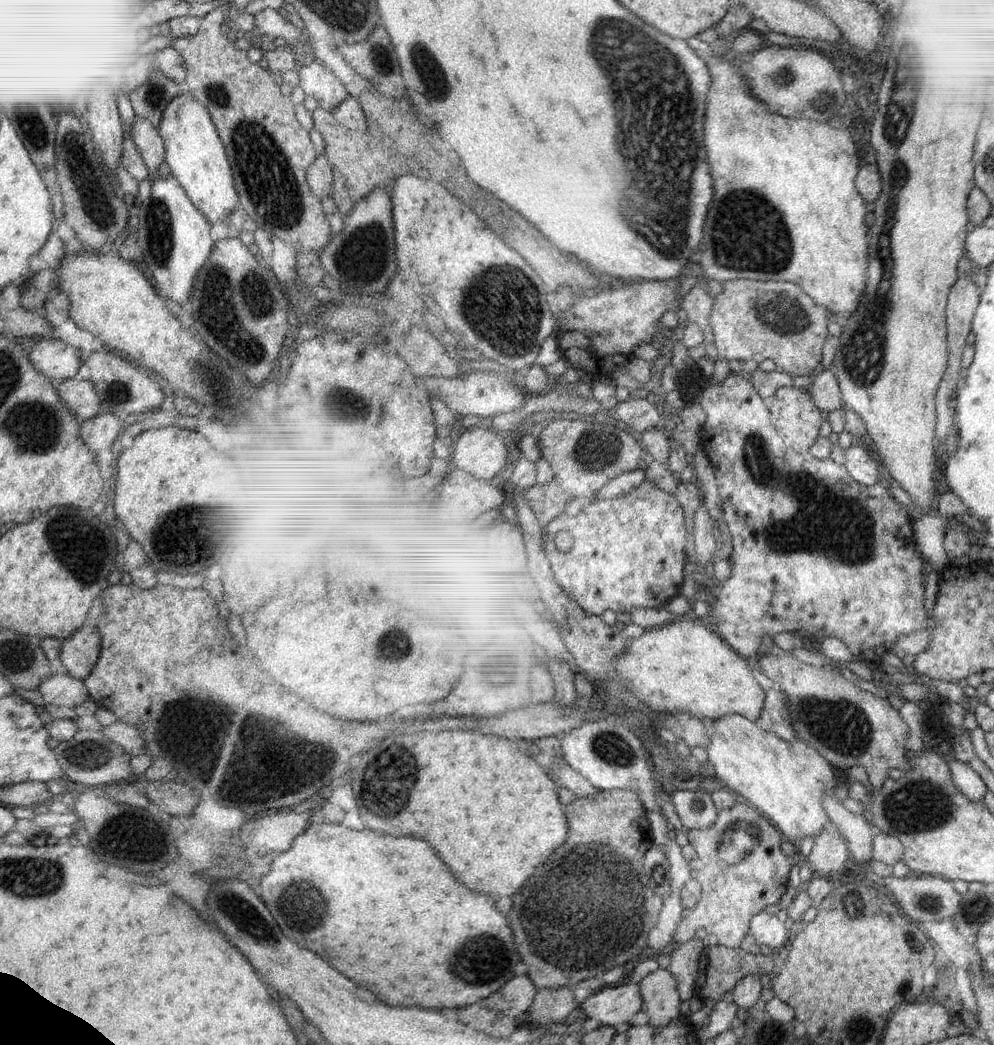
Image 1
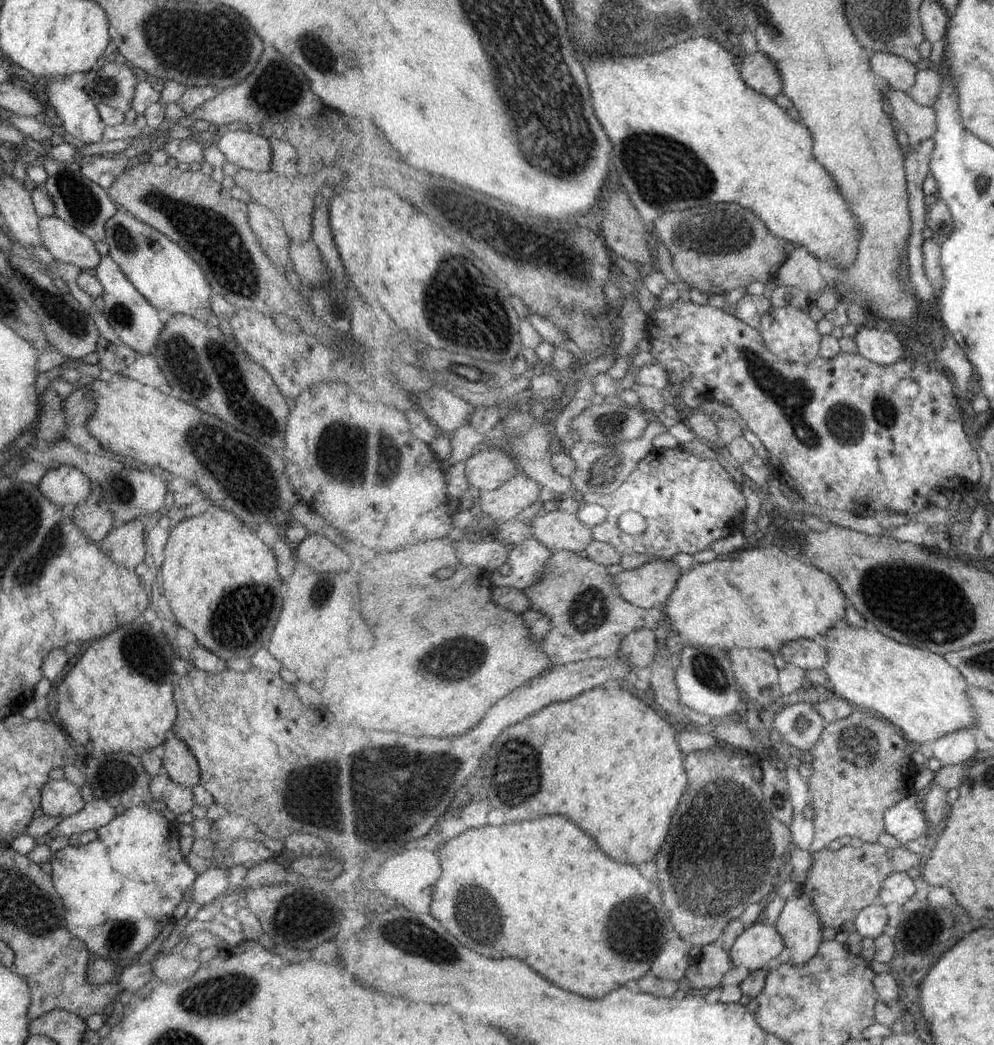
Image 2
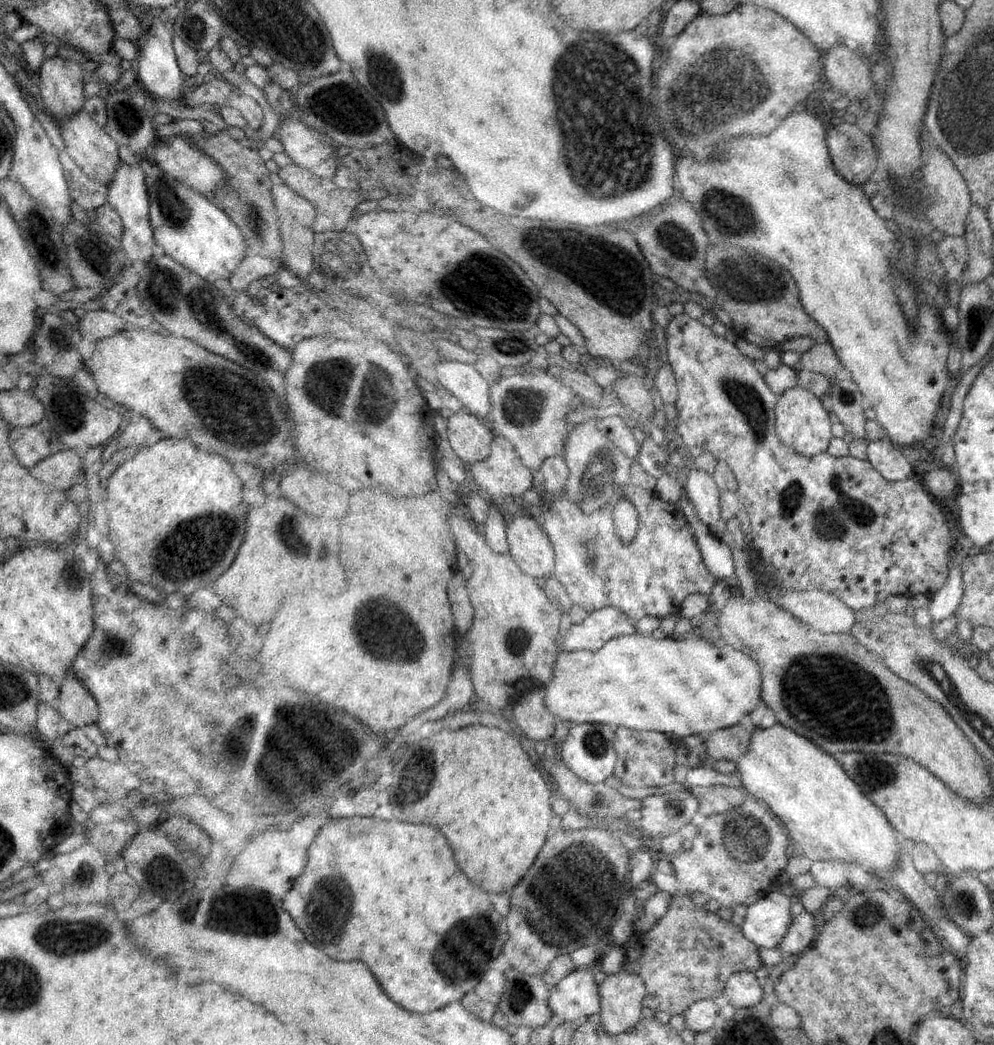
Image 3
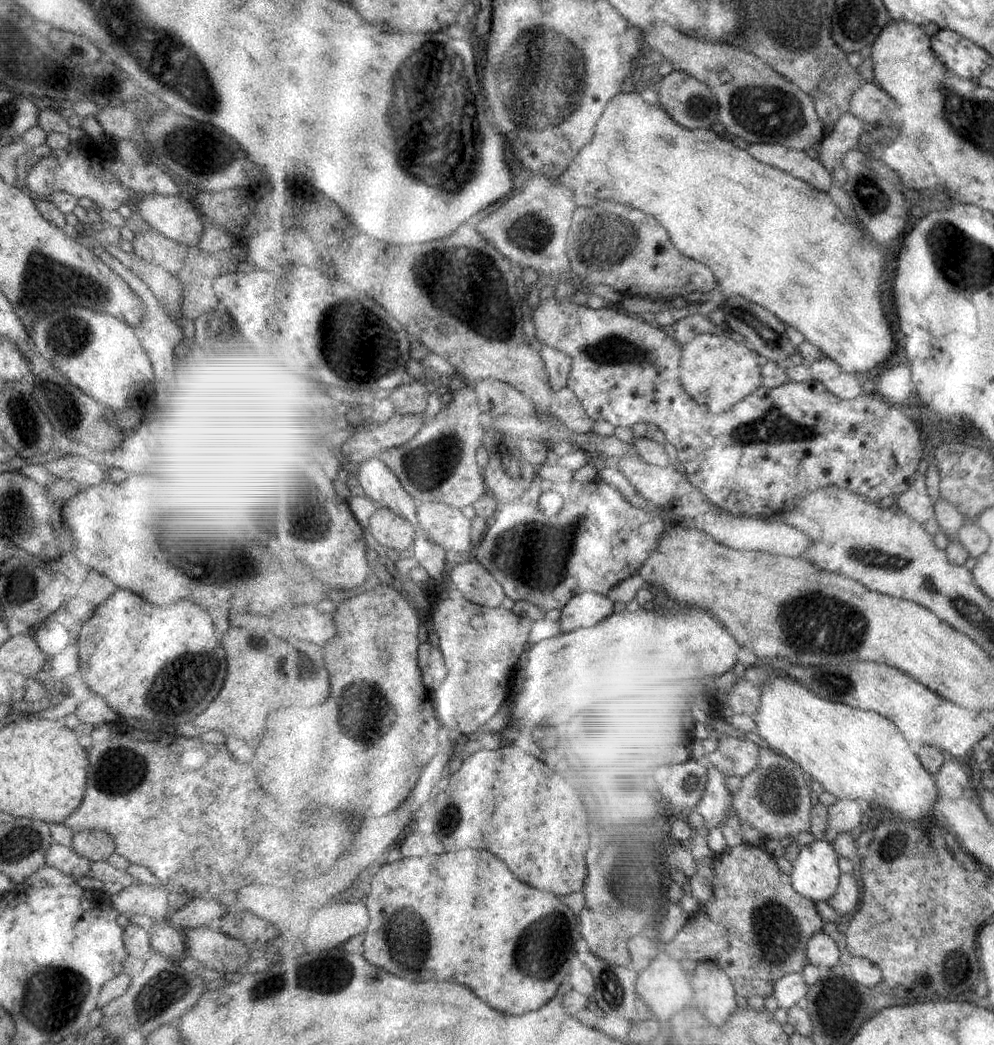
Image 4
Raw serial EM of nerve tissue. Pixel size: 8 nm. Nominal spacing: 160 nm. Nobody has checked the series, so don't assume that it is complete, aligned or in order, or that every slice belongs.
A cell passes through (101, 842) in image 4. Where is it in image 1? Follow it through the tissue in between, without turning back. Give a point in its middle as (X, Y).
(80, 651)

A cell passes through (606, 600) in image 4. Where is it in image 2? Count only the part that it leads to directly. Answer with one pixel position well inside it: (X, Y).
(649, 587)

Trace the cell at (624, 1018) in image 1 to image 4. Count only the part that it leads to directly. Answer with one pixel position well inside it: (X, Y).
(666, 987)

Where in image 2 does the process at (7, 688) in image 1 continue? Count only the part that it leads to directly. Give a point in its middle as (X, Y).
(97, 813)

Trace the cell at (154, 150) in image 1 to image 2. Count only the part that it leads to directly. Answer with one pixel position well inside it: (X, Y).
(66, 244)

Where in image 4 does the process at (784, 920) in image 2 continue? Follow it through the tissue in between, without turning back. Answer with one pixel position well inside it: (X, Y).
(715, 993)

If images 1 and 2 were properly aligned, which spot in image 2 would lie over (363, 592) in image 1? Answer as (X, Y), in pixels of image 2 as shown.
(413, 617)

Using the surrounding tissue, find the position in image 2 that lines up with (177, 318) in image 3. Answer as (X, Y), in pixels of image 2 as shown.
(187, 378)

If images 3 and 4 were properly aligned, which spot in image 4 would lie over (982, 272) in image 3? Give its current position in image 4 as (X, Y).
(852, 164)

